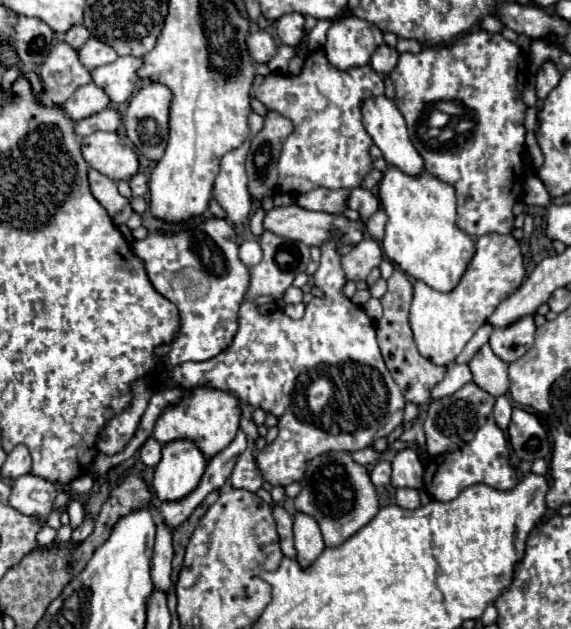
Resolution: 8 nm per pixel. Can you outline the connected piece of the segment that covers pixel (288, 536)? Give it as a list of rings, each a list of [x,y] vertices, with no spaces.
[[[275,505],[275,507],[273,507],[273,517],[275,517],[275,523],[277,523],[277,533],[279,533],[279,537],[281,537],[281,551],[283,551],[283,555],[295,557],[293,531],[291,531],[293,519],[291,519],[291,515],[289,515],[283,507]]]

